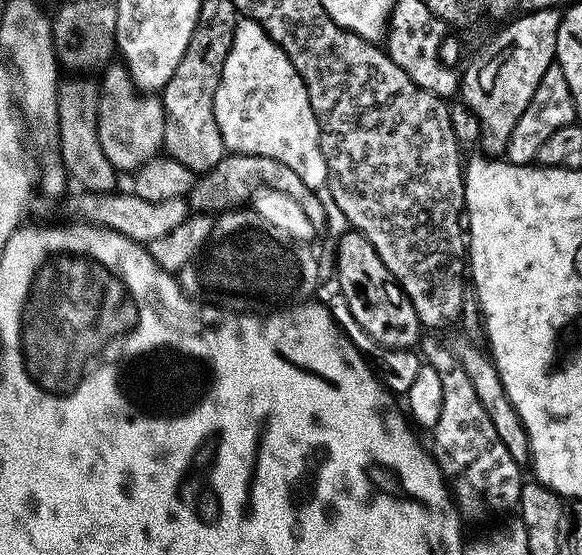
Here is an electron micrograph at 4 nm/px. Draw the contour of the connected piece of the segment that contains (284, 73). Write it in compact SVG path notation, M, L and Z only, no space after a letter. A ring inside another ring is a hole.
M249 17L237 20L233 45L222 67L213 107L229 154L269 156L288 164L306 187L317 191L325 188L328 168L320 150L320 128L310 107L306 83L264 28Z

